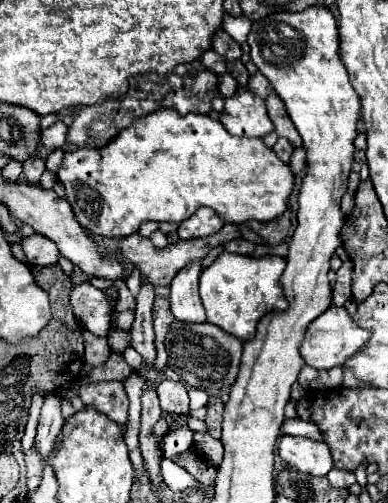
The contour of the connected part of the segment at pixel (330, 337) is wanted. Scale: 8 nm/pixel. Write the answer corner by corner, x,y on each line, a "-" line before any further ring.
332,304
324,314
320,314
316,320
312,320
308,324
300,354
308,366
314,366
318,370
326,370
326,368
342,366
354,352
358,352
368,342
368,338
370,338
370,332
356,326
354,320
348,316
346,308
338,308

